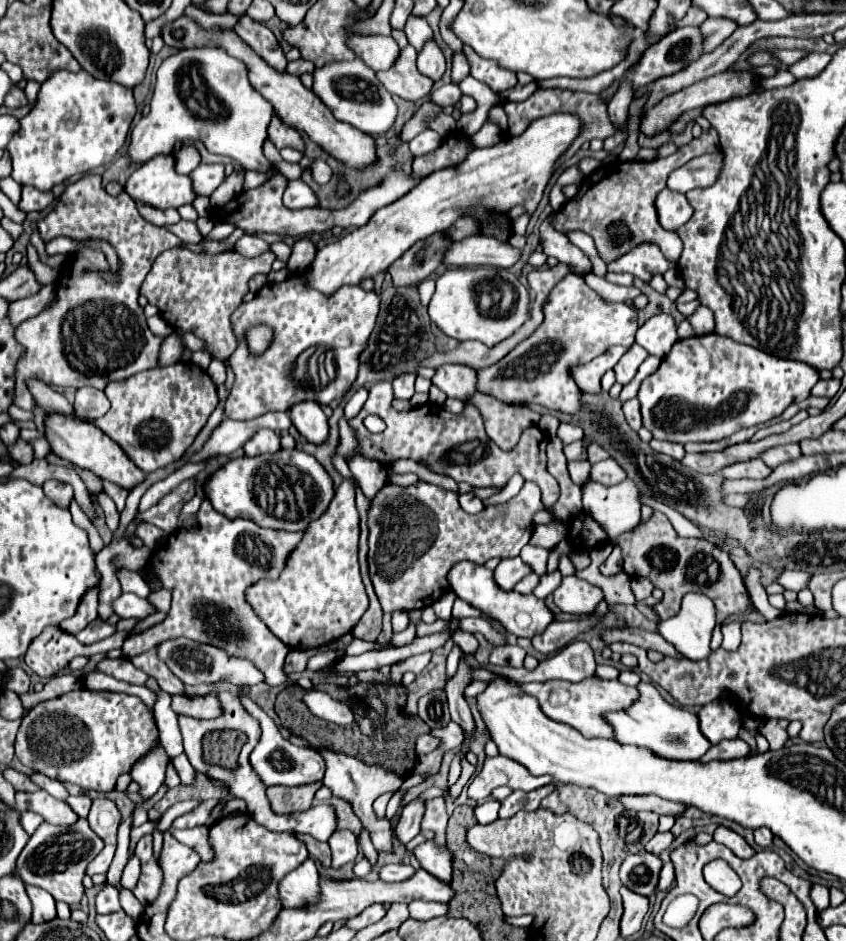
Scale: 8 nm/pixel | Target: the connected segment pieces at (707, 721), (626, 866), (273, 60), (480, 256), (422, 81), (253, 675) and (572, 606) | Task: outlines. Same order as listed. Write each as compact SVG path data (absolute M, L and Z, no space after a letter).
M711 701L699 711L703 735L715 745L723 739L735 739L741 729L741 717L725 701Z
M641 851L635 855L627 855L627 859L621 865L621 881L631 891L641 895L653 895L659 881L661 871L661 859L649 851Z
M247 15L239 17L239 23L235 25L235 33L253 47L253 51L257 55L261 55L261 59L265 59L265 63L269 67L273 67L275 71L283 73L287 69L287 59L281 51L281 45L277 41L277 37L261 23L249 19Z
M469 235L455 241L445 253L445 263L455 267L477 267L489 265L497 269L509 269L521 259L521 249L509 241L499 241L489 235Z
M407 45L405 49L401 49L397 63L389 71L377 73L379 81L387 87L391 95L399 95L407 101L421 101L431 93L433 83L431 79L427 79L427 75L419 73L419 69L415 67L415 59L415 49Z
M185 637L161 641L157 645L157 655L185 685L201 685L201 683L217 683L217 681L229 681L233 685L257 685L263 681L263 673L255 669L251 661L229 657L223 649L197 643Z
M575 575L563 577L561 585L553 591L555 605L565 613L591 613L603 599L603 591Z

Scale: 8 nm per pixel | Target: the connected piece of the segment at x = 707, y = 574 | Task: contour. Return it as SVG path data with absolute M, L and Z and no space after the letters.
M655 511L649 521L619 535L617 543L623 553L623 571L629 577L647 577L655 587L663 589L663 601L661 605L655 605L655 611L661 619L676 615L683 596L689 591L697 591L713 599L717 617L747 615L753 611L753 603L743 585L743 577L729 555L717 545L713 545L709 551L707 539L679 537L663 513Z

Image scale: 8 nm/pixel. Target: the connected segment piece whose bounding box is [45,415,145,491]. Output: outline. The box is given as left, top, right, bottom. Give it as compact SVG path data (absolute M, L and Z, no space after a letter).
M49 415L45 421L45 435L47 441L53 449L55 455L63 457L65 461L89 469L93 471L97 477L111 481L127 491L135 489L137 485L141 485L145 481L145 473L139 471L139 467L135 467L135 463L131 463L131 459L127 459L127 455L123 455L123 449L103 431L99 431L99 427L87 423L87 421L75 421L71 417L63 417L63 415Z

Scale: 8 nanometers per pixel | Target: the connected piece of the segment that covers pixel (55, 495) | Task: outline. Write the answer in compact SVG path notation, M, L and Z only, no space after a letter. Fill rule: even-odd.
M47 481L43 483L43 491L57 507L69 507L73 501L73 487L69 483Z

